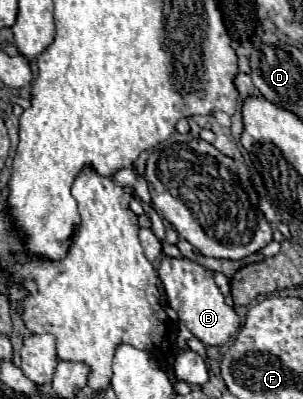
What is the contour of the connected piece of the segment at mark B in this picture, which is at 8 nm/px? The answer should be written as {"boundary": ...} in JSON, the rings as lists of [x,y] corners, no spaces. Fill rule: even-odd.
{"boundary":[[[164,256],[158,268],[158,278],[162,280],[170,308],[176,310],[178,318],[186,324],[186,328],[206,346],[222,346],[230,340],[232,334],[238,332],[240,318],[236,316],[234,308],[224,302],[224,296],[214,284],[214,274],[210,270],[188,258]]]}

